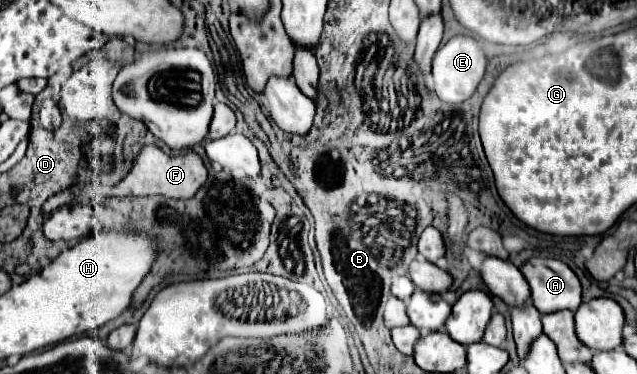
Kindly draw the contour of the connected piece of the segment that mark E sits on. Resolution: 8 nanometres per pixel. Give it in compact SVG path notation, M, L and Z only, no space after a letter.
M467 35L451 37L443 47L437 49L437 53L433 57L433 63L431 63L435 93L445 103L463 103L463 101L467 101L475 93L479 81L483 79L485 65L487 65L487 57L485 57L483 49L479 47L477 39L467 37Z

